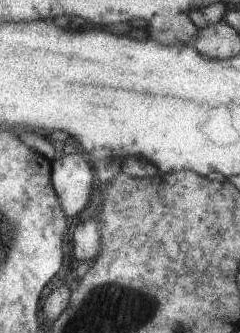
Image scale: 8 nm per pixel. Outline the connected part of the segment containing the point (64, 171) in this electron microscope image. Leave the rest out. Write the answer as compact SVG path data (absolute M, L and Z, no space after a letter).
M84 152L53 159L52 180L69 217L79 215L91 201L95 168Z

